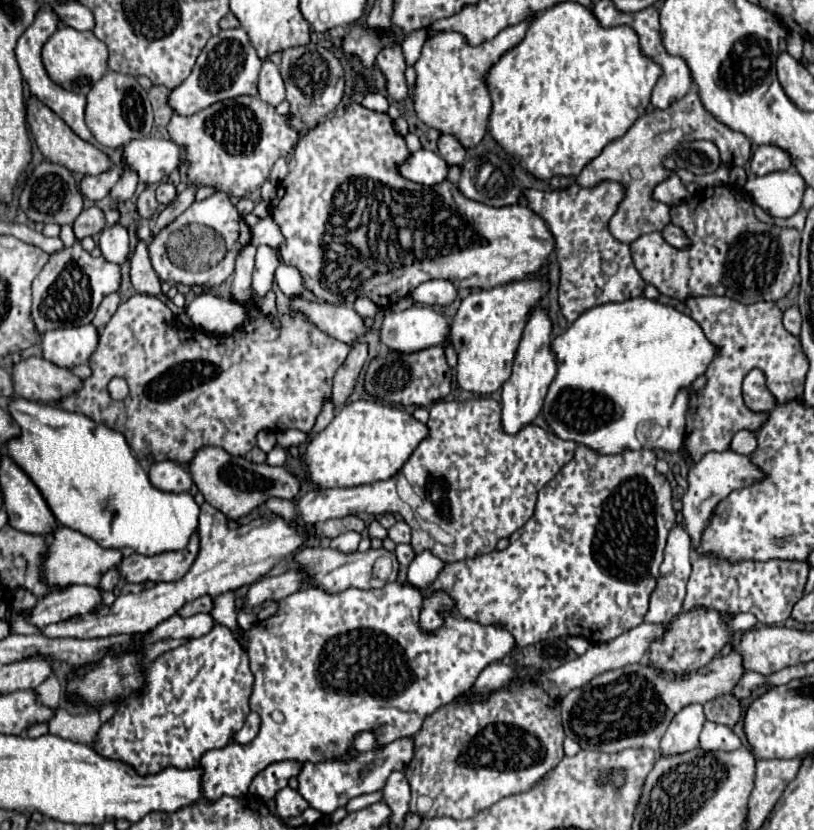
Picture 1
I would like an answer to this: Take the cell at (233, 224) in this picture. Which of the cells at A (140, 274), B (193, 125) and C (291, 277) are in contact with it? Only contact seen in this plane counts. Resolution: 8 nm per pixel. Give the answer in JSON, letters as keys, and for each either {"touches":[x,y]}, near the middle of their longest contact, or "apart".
{"A":{"touches":[151,263]},"B":{"touches":[225,191]},"C":"apart"}

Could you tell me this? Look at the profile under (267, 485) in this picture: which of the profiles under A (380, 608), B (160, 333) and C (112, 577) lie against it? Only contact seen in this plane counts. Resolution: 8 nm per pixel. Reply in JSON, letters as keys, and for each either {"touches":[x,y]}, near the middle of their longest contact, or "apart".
{"A":"apart","B":{"touches":[217,447]},"C":"apart"}

